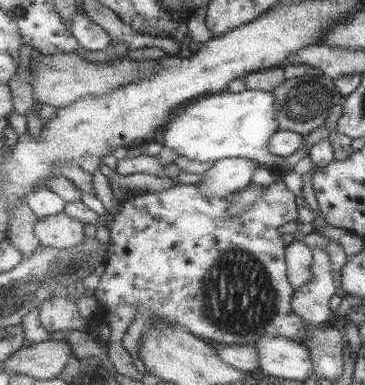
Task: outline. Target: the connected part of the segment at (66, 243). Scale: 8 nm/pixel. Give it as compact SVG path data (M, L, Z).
M63 211L41 219L36 227L36 236L42 247L71 250L86 240L85 223Z

